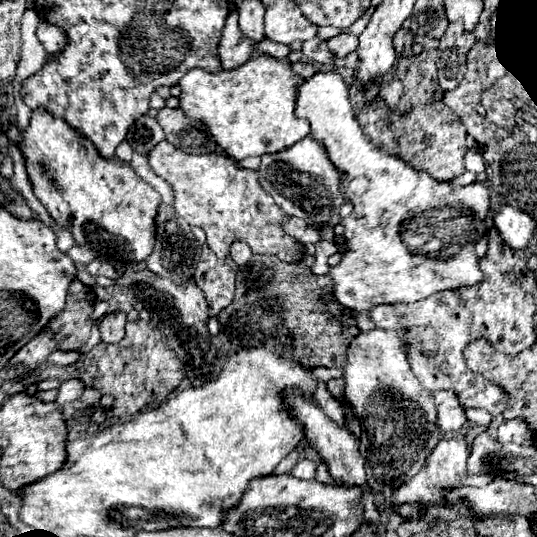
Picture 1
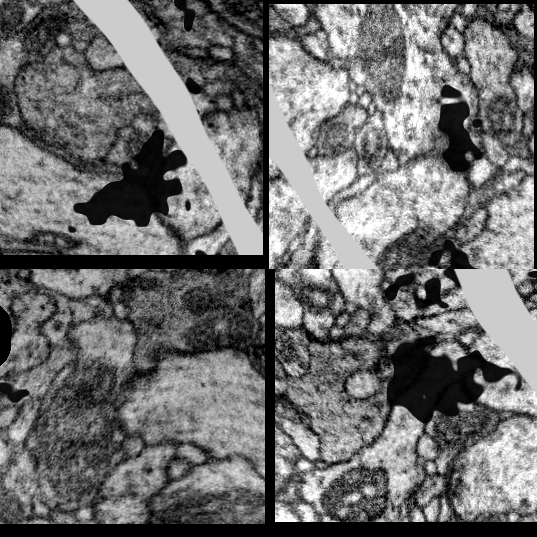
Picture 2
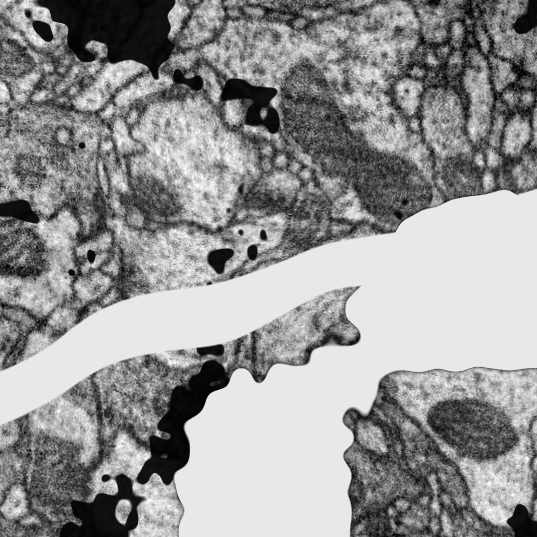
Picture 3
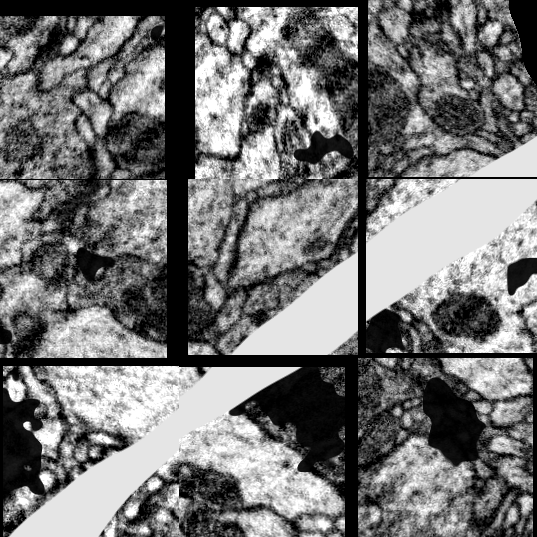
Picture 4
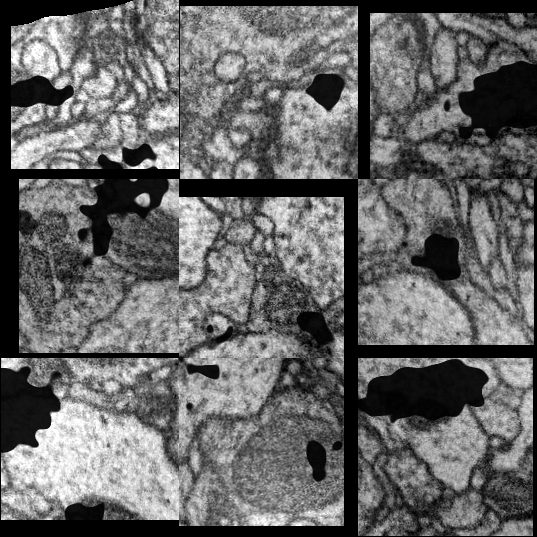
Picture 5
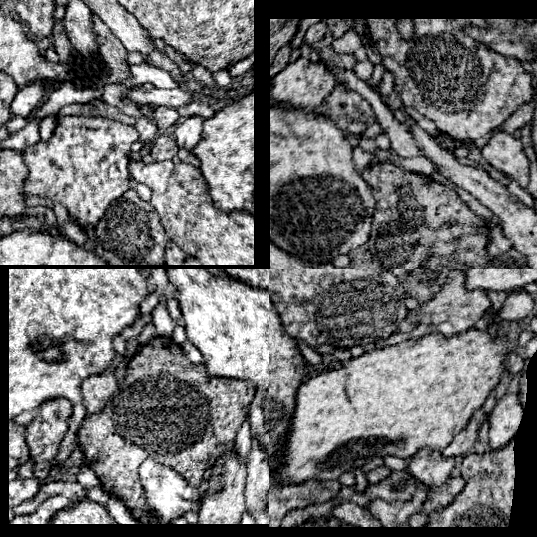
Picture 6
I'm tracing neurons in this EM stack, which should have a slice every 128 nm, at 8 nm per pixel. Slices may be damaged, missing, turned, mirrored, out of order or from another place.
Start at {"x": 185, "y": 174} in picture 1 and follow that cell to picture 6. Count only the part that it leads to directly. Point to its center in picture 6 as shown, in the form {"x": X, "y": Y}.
{"x": 325, "y": 292}

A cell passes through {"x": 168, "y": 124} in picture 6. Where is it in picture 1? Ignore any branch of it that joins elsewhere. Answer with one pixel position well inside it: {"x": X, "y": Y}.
{"x": 235, "y": 50}

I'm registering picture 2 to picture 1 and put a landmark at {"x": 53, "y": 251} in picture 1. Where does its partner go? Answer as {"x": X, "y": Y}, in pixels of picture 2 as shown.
{"x": 485, "y": 235}

